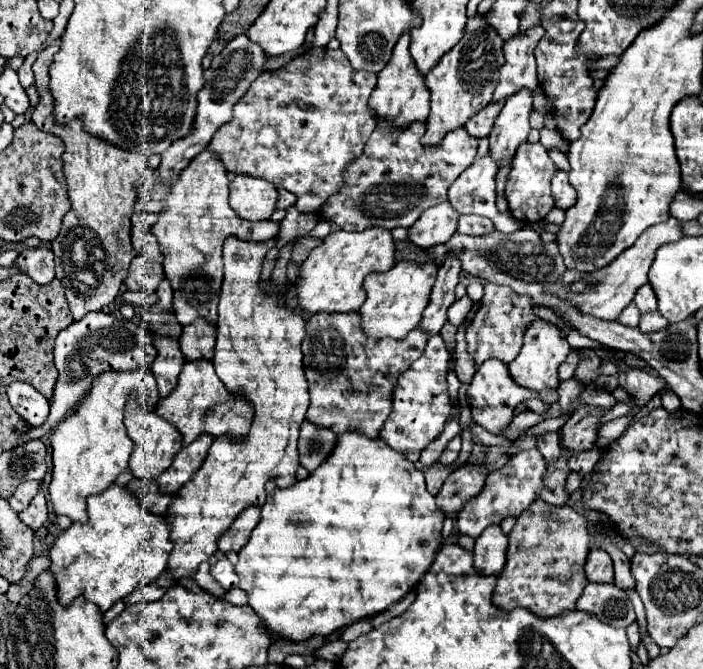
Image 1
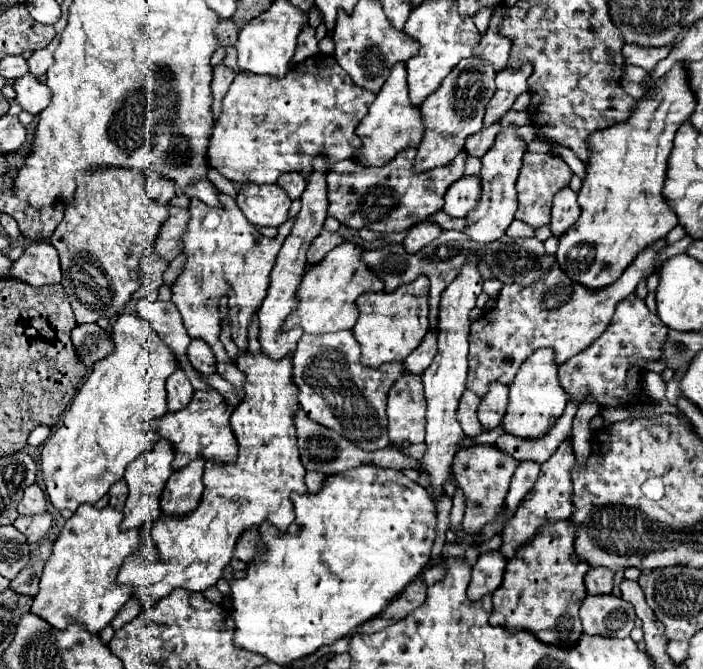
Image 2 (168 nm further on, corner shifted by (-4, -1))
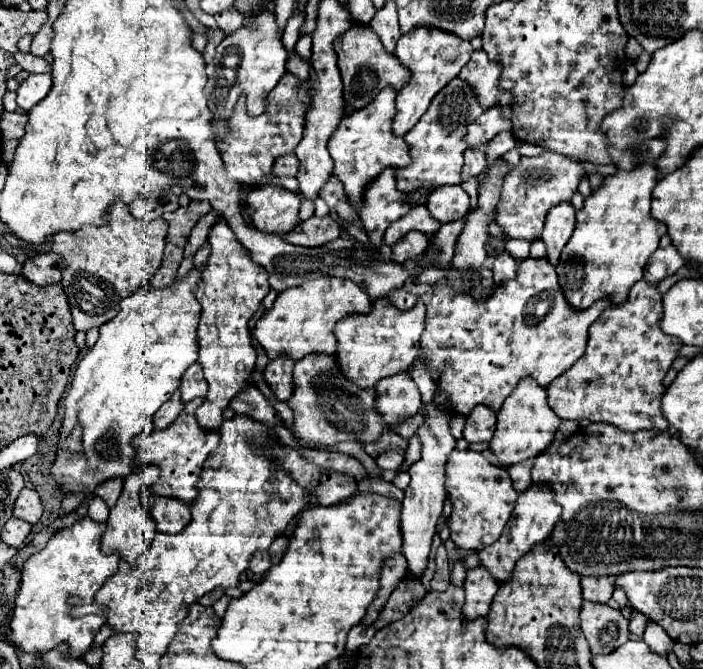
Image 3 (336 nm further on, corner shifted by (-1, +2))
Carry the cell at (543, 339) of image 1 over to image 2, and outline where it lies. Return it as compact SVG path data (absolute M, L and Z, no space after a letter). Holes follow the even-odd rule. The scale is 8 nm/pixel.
M541 350L535 352L529 360L525 360L525 364L519 368L509 388L509 404L501 420L501 426L505 434L537 440L549 432L555 420L563 414L565 406L567 400L565 400L565 392L561 392L561 386L557 384L557 364L553 364L553 352Z

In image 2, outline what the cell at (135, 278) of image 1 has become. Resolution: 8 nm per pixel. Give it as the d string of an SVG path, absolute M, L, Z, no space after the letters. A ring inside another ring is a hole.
M153 252L153 254L145 256L145 260L141 262L141 268L143 268L143 272L145 272L145 282L143 282L143 286L133 294L135 300L147 298L147 296L155 294L155 292L161 288L161 284L163 284L163 274L165 274L165 270L169 268L169 262Z

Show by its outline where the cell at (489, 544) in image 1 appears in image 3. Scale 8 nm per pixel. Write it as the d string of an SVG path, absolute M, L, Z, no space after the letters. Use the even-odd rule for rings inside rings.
M482 565L470 569L468 575L466 575L466 581L464 581L466 603L462 607L462 615L466 619L488 615L492 597L496 595L498 587L500 587L498 581L494 581L494 577L490 575L490 571L484 569Z

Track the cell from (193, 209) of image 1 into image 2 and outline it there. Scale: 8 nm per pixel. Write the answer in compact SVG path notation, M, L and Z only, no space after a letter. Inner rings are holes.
M219 194L223 208L209 208L201 200L191 202L191 222L183 236L183 254L187 256L187 264L183 274L173 284L173 298L171 302L177 306L183 318L183 326L189 334L189 338L203 340L211 346L217 366L215 372L231 382L233 386L241 388L245 382L245 374L237 368L237 362L233 362L219 336L223 326L223 316L219 310L221 298L229 296L227 300L227 320L231 326L231 338L239 346L239 352L247 352L249 348L249 324L251 318L259 312L261 302L269 288L269 274L273 270L277 252L281 248L284 239L290 234L294 224L294 218L289 219L278 228L277 238L269 240L257 232L253 224L245 220L245 214L237 208L235 200L231 196Z

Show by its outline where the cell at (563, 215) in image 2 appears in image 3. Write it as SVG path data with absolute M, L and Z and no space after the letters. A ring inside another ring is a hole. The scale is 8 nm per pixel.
M562 203L562 205L554 205L554 209L550 209L550 213L546 215L546 225L542 231L542 241L546 243L546 251L548 251L548 261L552 265L558 263L560 251L566 245L566 241L570 239L574 231L574 207L572 203Z

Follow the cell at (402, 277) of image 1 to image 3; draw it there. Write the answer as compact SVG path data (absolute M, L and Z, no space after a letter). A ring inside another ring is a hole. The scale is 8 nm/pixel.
M376 299L370 313L352 313L336 323L334 335L338 339L336 357L342 367L342 375L352 379L358 387L374 387L382 377L396 375L408 369L418 357L420 335L424 329L424 309L414 305L414 309L402 311L394 309L388 299Z

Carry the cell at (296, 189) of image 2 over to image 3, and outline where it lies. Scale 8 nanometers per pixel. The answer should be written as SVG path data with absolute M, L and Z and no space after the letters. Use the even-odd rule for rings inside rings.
M288 153L288 155L282 155L278 157L278 161L274 163L274 177L296 177L298 175L298 169L300 169L300 161L294 153Z

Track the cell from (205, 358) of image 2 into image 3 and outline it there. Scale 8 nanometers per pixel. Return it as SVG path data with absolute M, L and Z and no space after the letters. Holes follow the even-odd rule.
M196 361L182 375L182 383L180 383L182 401L192 401L194 397L204 397L206 389L208 389L208 385L206 385L206 379L202 377L202 365L198 365L198 361Z

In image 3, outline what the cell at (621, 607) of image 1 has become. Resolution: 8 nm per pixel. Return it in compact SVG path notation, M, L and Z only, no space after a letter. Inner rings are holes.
M592 601L582 603L580 627L592 653L610 653L630 637L628 619L618 609Z

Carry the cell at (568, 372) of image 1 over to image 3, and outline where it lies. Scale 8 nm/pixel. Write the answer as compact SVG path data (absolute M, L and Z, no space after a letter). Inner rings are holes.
M644 279L634 283L634 287L630 289L630 299L626 299L626 305L606 307L604 313L590 327L586 353L570 369L566 369L566 373L558 375L546 387L552 411L560 419L602 421L602 423L612 423L624 431L640 431L640 429L666 431L668 423L662 413L662 395L666 389L662 385L662 379L670 369L672 361L678 357L682 341L662 333L658 325L660 315L662 315L662 295L656 291L654 285L650 285Z

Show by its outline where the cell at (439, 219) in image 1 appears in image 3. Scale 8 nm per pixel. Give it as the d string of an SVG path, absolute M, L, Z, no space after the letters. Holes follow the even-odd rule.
M410 231L396 245L392 245L392 259L398 263L404 263L404 261L424 253L426 247L428 247L428 237L420 231Z

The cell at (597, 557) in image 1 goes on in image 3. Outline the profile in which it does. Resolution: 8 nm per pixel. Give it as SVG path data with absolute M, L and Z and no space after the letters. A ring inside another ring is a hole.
M582 577L582 595L586 601L608 603L614 591L614 581L610 577Z

